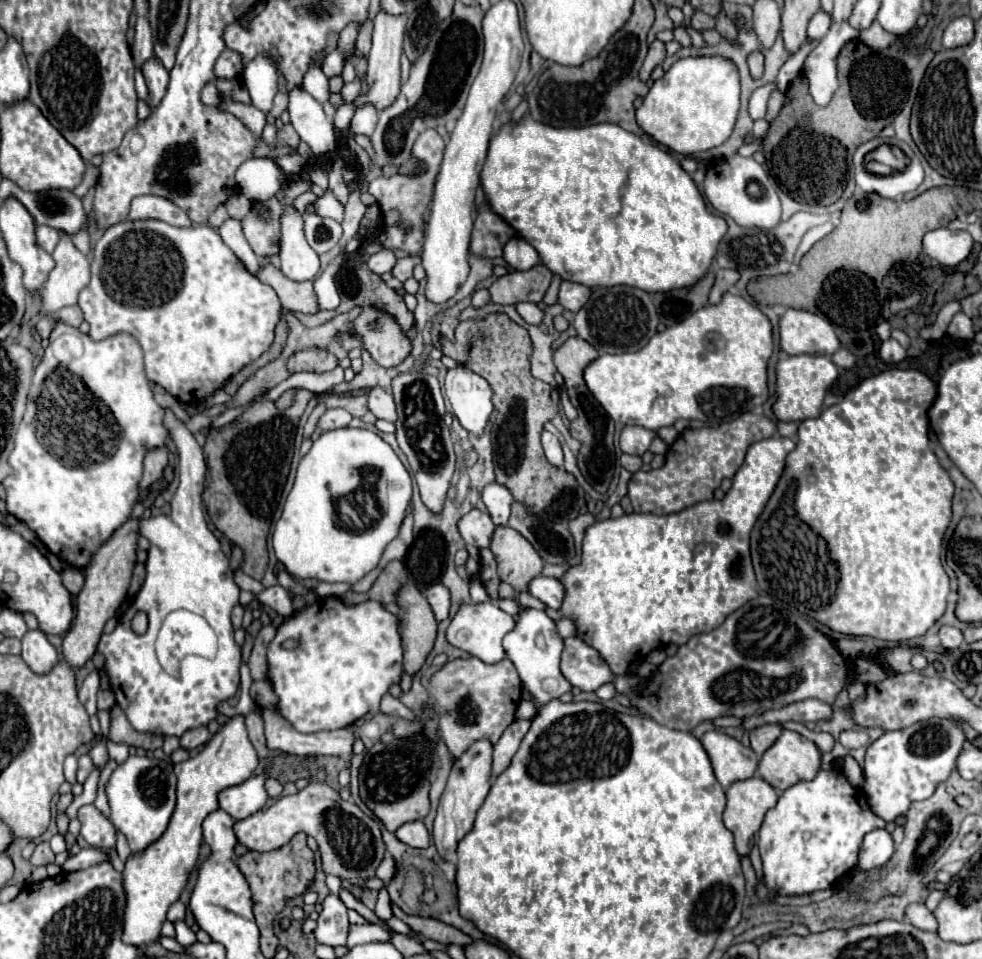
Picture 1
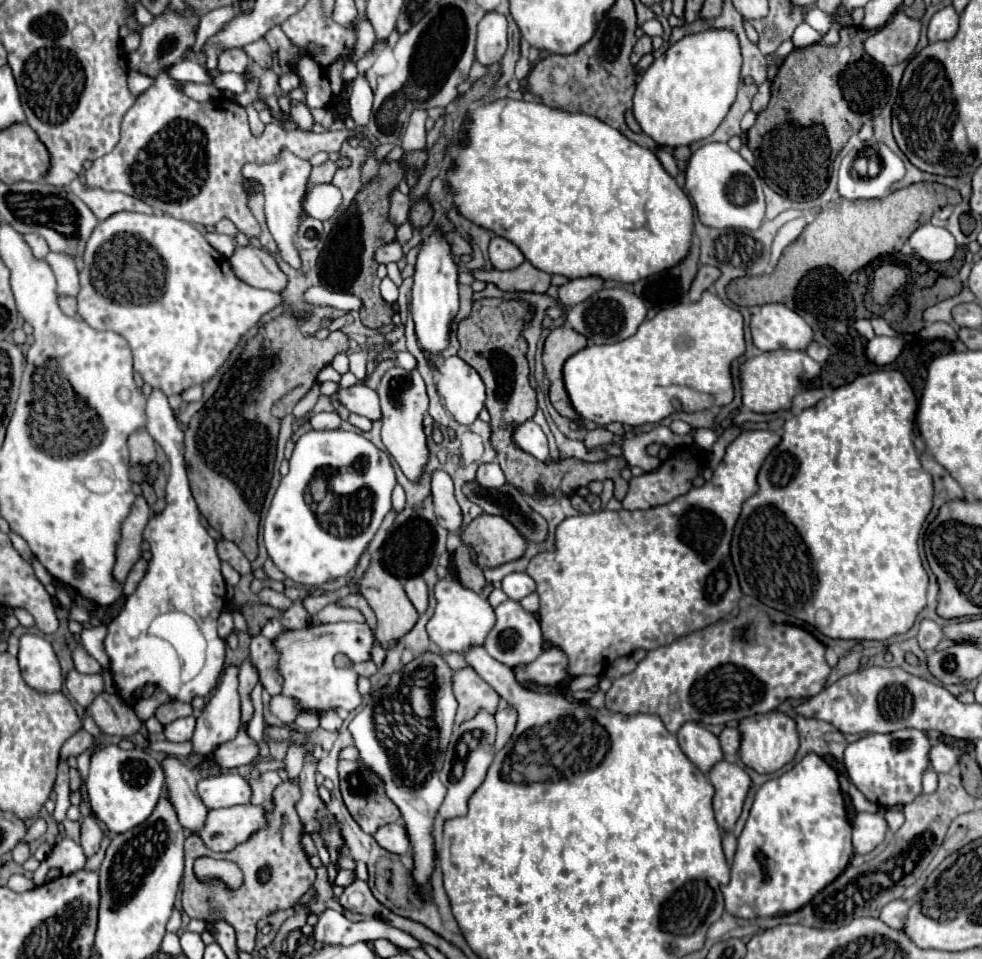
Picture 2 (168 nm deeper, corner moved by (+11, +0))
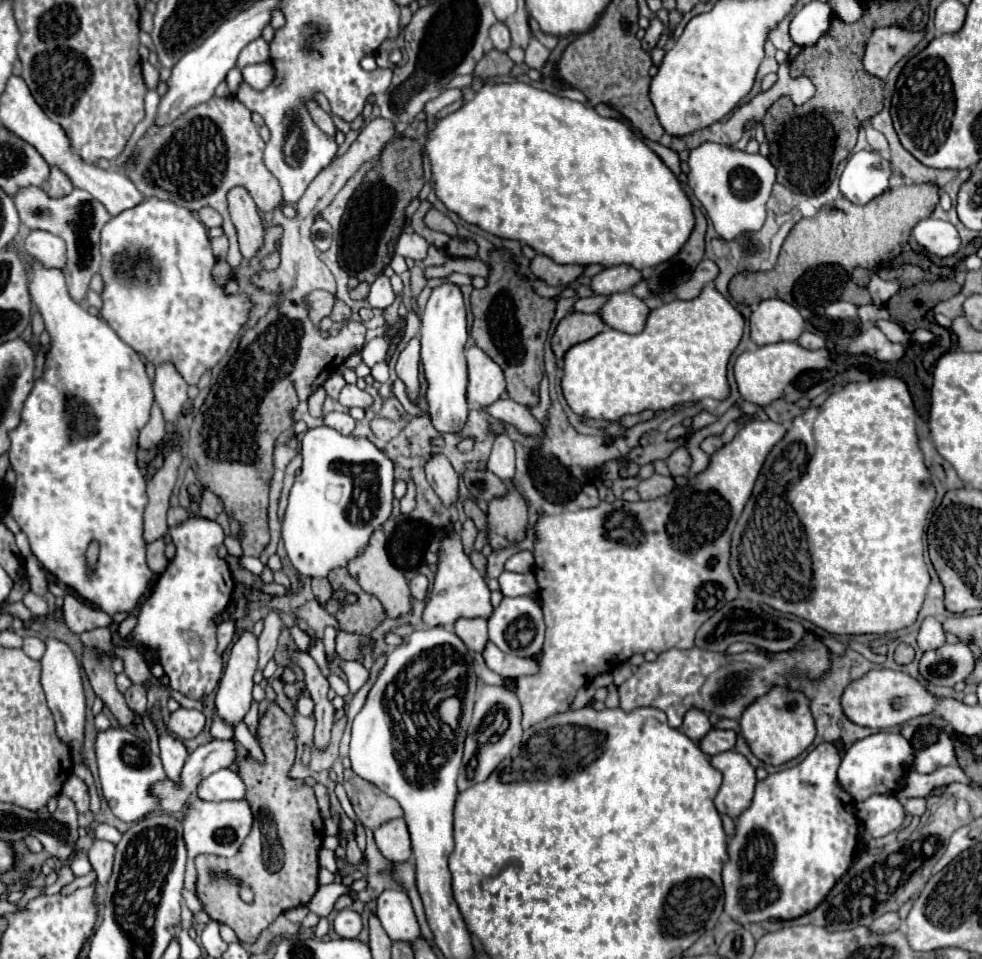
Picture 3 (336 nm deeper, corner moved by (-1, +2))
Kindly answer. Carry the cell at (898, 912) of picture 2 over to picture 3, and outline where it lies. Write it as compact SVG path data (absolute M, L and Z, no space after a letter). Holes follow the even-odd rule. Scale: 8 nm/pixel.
M888 912L880 918L876 918L872 924L870 924L870 930L872 932L894 932L902 926L902 920L898 916L898 912Z

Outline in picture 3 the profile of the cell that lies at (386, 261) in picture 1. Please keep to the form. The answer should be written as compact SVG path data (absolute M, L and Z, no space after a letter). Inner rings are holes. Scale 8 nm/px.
M406 232L400 234L400 238L396 242L396 254L418 262L418 260L424 260L426 252L428 252L428 242L420 234L416 234L416 232L414 234L406 234Z

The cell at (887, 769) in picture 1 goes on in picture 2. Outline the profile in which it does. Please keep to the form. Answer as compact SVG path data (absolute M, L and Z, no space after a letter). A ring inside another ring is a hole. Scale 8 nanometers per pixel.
M904 728L890 734L868 734L844 750L844 768L852 784L874 804L892 808L912 802L922 792L922 774L928 764L930 740L926 732Z

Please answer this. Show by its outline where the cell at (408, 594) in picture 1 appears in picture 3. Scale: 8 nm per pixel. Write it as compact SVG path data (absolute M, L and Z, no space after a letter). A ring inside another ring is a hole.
M376 530L372 534L366 552L362 556L354 558L346 568L348 568L350 576L354 576L358 580L358 584L364 592L376 596L382 602L382 606L390 618L398 618L398 616L412 612L412 594L408 590L408 580L406 580L404 571L396 567L388 558L387 537L383 530Z

